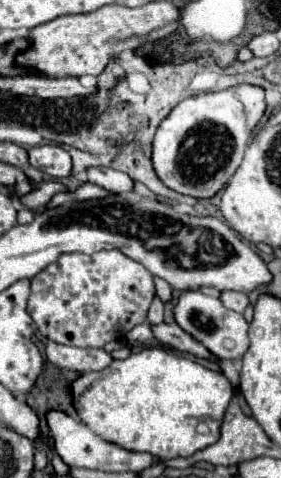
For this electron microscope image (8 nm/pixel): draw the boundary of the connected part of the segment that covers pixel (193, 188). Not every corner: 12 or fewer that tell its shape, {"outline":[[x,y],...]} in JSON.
{"outline":[[249,84],[185,98],[155,132],[165,186],[213,198],[263,112]]}

